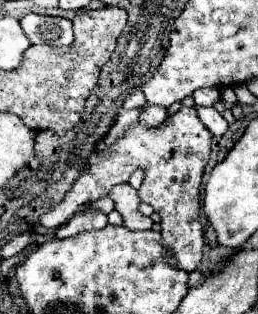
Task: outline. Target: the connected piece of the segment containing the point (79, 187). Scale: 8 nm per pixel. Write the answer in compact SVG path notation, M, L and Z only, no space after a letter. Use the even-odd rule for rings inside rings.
M182 107L178 113L166 117L166 121L158 127L144 127L142 123L130 125L108 151L91 155L93 157L88 162L88 169L84 169L84 173L76 179L66 197L40 217L40 225L48 229L66 225L78 211L82 211L84 205L106 197L115 185L129 182L131 175L142 169L144 181L138 197L160 213L160 241L176 259L176 267L190 273L198 267L204 249L204 231L200 223L200 183L204 167L210 159L210 145L212 135L198 119L194 107Z

